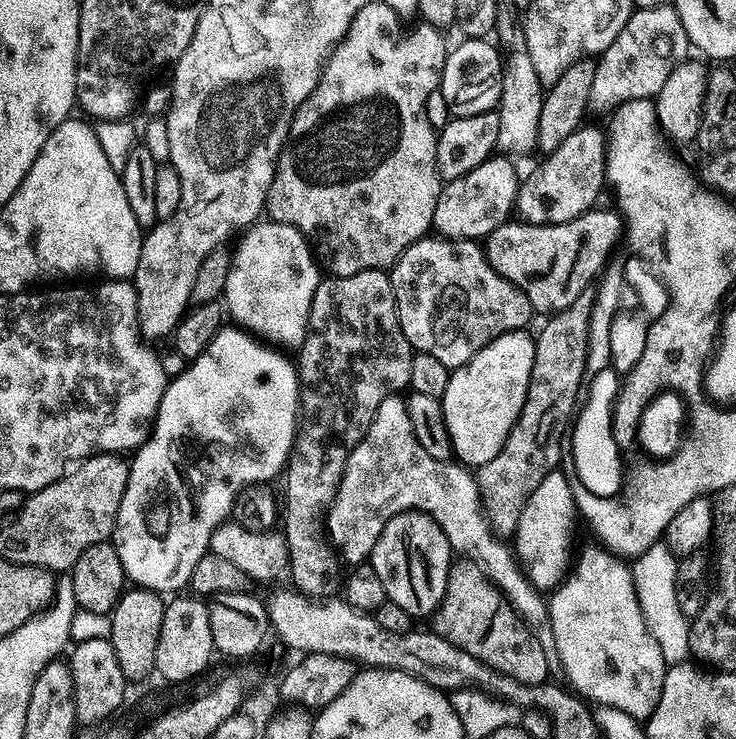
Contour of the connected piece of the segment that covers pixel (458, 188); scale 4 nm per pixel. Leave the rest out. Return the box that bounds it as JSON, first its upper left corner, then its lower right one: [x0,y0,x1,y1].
[432,155,522,241]

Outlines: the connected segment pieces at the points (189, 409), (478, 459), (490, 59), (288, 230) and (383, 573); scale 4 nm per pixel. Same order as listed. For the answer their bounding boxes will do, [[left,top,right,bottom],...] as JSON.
[[114,342,300,594],[442,331,536,465],[439,39,504,117],[222,218,322,350],[370,512,454,618]]

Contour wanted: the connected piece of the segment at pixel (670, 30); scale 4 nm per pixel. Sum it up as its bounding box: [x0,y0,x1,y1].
[589,3,689,114]

